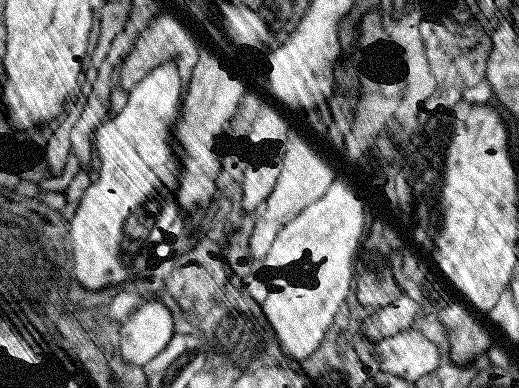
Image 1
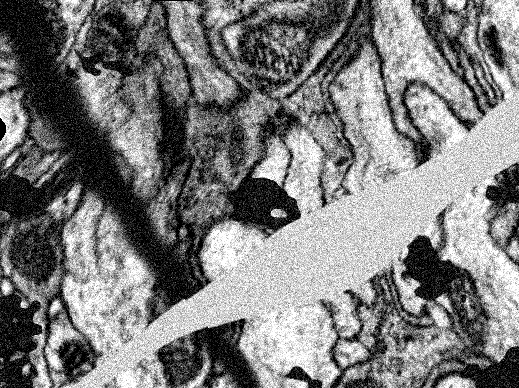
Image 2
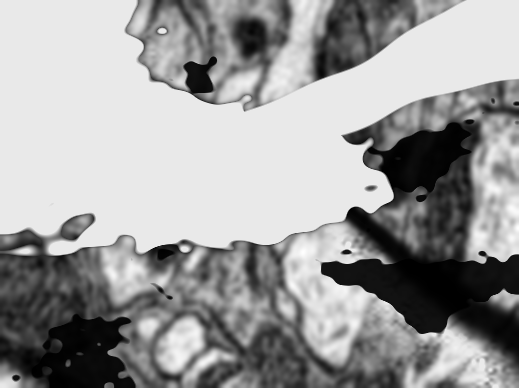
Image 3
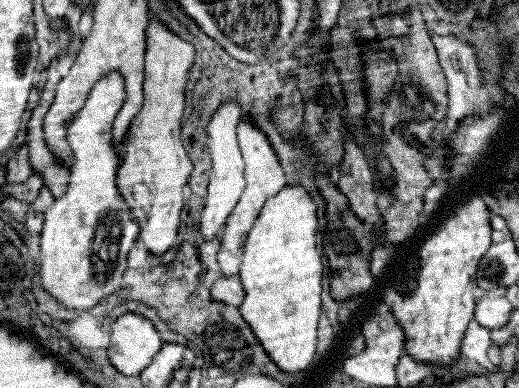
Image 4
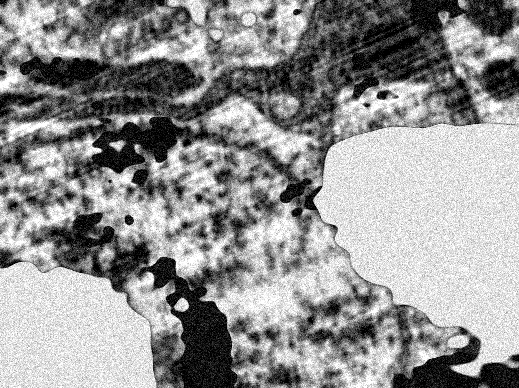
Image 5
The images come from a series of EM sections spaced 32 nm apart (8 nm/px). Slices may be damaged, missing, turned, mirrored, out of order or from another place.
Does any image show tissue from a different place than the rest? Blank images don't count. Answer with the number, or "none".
5

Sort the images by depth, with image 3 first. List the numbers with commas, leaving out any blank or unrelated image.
3, 1, 2, 4

